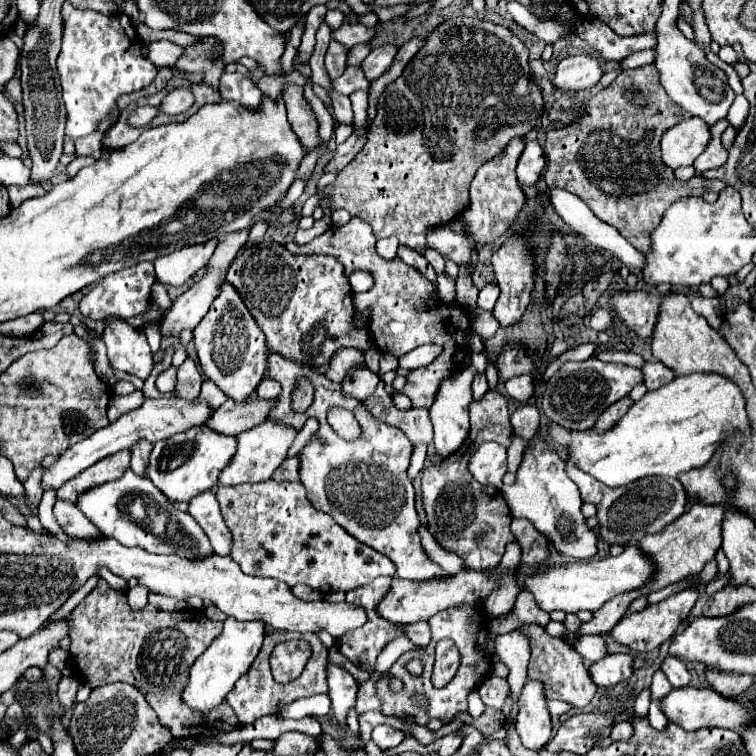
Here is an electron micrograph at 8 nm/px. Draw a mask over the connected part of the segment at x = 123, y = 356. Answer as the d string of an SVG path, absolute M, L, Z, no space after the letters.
M117 319L105 327L103 341L107 345L107 357L113 369L125 371L143 381L151 375L153 353L143 331Z

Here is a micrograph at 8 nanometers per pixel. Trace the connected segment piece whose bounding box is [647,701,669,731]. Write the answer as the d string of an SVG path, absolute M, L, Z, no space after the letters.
M651 701L651 707L649 707L649 715L647 715L651 727L657 727L657 729L667 729L667 717L663 715L663 711L659 709L659 701Z

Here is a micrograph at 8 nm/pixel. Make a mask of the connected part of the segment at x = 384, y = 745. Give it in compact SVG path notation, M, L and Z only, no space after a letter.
M377 725L377 727L373 729L373 733L371 733L371 739L373 739L381 749L393 749L393 747L397 747L397 745L405 739L405 735L403 735L401 731L397 731L397 729L389 727L389 725Z

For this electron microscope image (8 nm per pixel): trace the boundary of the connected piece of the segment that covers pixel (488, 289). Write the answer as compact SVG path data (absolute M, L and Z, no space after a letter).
M489 284L479 291L477 306L486 311L492 311L499 297L500 290L496 284Z

